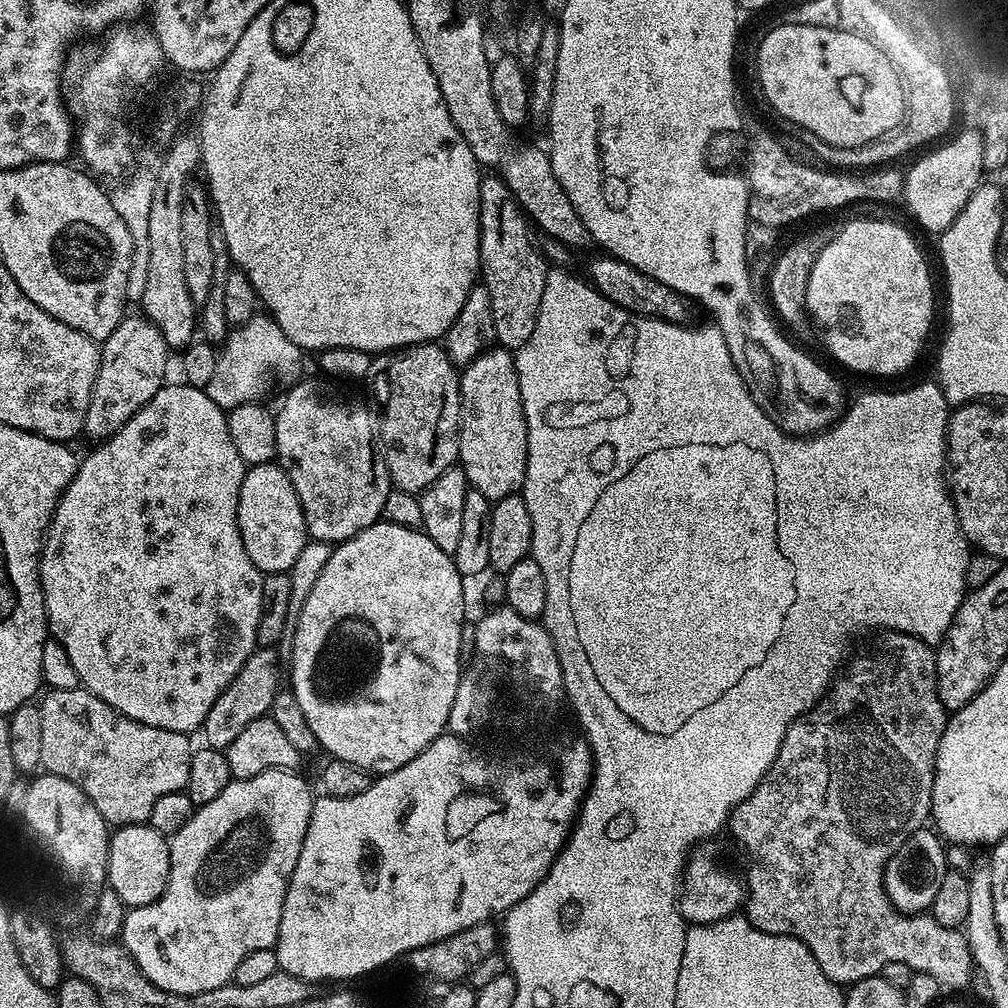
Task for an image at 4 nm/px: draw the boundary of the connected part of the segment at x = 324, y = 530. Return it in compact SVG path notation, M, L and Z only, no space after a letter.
M304 378L287 389L288 397L281 402L280 412L278 408L275 413L278 430L276 460L298 494L309 537L335 546L366 530L383 517L386 494L390 494L394 485L388 476L383 455L378 451L374 416L372 420L367 406L358 397L343 392L340 389L343 387L320 380Z

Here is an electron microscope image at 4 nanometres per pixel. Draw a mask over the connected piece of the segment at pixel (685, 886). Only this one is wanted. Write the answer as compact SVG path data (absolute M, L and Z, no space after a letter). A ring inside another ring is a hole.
M719 839L705 840L692 849L680 882L678 903L682 918L689 924L713 924L737 915L746 900L746 876L736 865L736 856Z

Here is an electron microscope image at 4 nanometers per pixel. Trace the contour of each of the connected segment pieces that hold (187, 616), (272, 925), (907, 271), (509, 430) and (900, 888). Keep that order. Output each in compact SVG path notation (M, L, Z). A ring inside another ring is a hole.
M183 382L165 383L164 387L158 390L158 394L154 394L154 398L150 398L150 402L146 402L146 406L139 408L134 414L134 418L130 418L130 422L126 422L126 426L122 426L122 430L118 430L107 440L97 443L93 448L96 449L85 460L83 457L79 461L74 478L68 483L68 489L61 494L52 515L52 521L48 523L44 547L40 549L40 585L44 591L48 631L51 639L57 640L62 646L62 650L66 650L66 655L70 657L74 670L78 670L81 685L98 698L102 698L102 702L114 706L114 710L118 710L126 718L134 718L146 726L158 726L162 730L192 734L195 728L196 731L203 729L206 714L210 714L210 706L214 706L214 702L218 702L218 694L222 694L222 690L226 690L226 686L230 686L230 682L234 682L234 674L238 674L238 670L242 670L246 658L250 658L250 654L255 652L258 647L256 639L258 638L258 618L262 618L262 586L265 573L260 572L258 566L254 566L254 562L250 562L250 554L246 554L246 546L242 546L242 534L238 530L238 494L242 490L242 478L246 471L244 459L242 454L238 454L238 449L234 447L234 441L230 438L225 409L218 407L208 397L205 389L195 388Z
M272 768L254 778L233 780L214 802L199 805L190 822L170 838L170 878L166 890L146 906L127 909L119 943L154 986L179 996L218 990L229 983L238 962L254 950L272 948L282 922L282 906L302 842L312 825L314 791L296 770Z
M852 220L841 232L833 235L828 245L816 255L816 261L810 270L810 280L806 286L806 306L811 323L820 331L828 352L840 364L845 364L852 372L869 372L872 376L896 376L904 372L920 356L920 347L932 328L932 276L928 273L928 264L916 245L916 240L900 224L892 220Z
M493 346L474 362L463 365L460 378L460 455L458 463L464 468L471 491L493 502L515 496L524 487L528 461L528 431L522 406L522 390L518 386L515 355L509 349Z
M925 826L910 834L906 842L894 850L890 862L886 862L884 889L899 912L915 916L931 909L938 886L942 886L942 878L950 870L945 849L945 841L931 827Z

